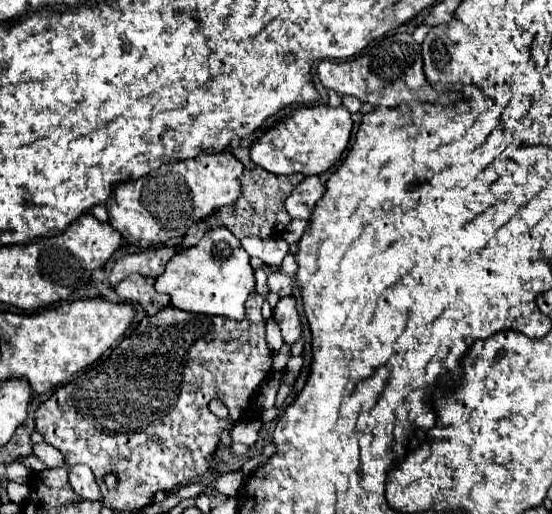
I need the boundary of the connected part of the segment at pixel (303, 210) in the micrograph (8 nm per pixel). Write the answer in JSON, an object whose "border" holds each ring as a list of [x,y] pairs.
{"border":[[[318,176],[304,178],[304,182],[300,182],[300,186],[296,186],[292,194],[286,198],[286,210],[290,218],[308,220],[322,194],[324,194],[324,184],[320,182]]]}

